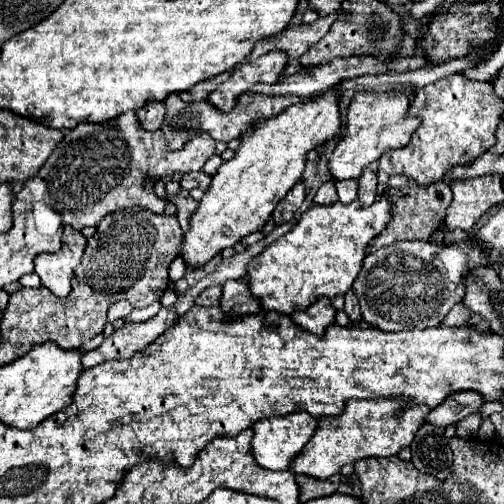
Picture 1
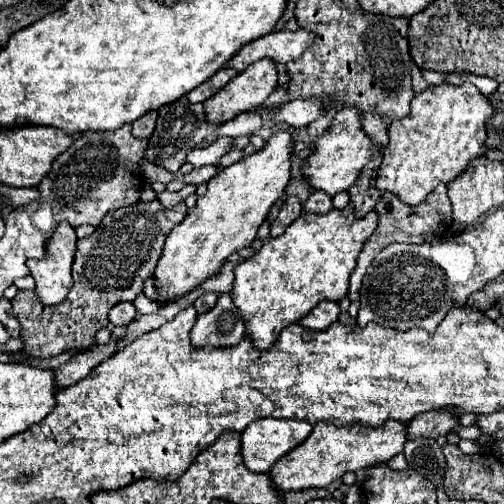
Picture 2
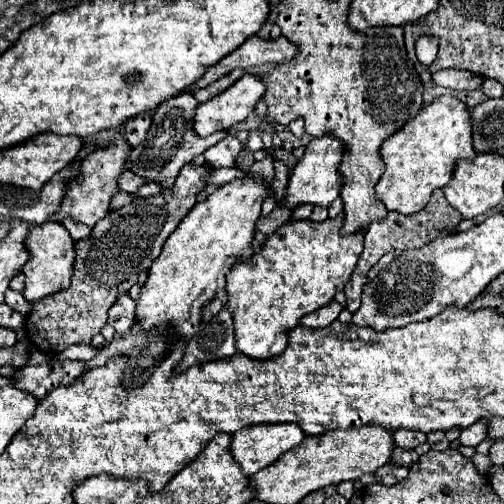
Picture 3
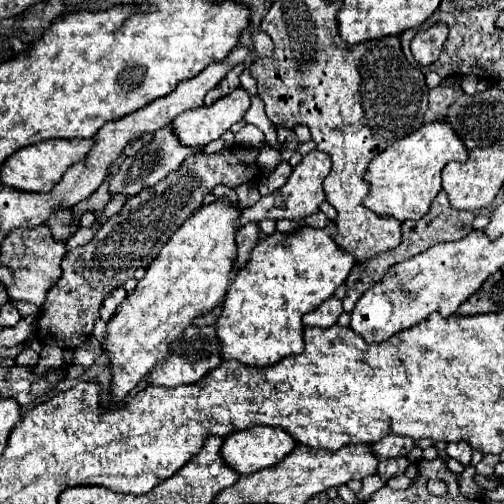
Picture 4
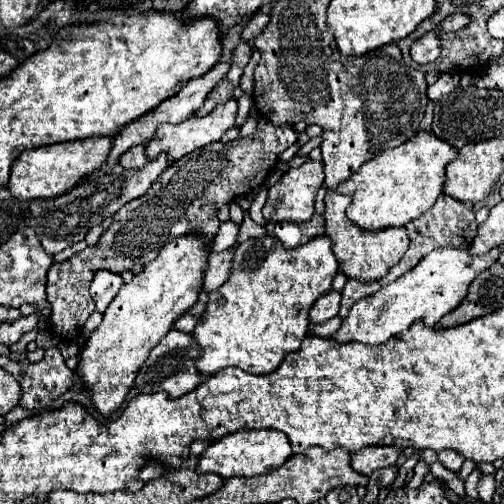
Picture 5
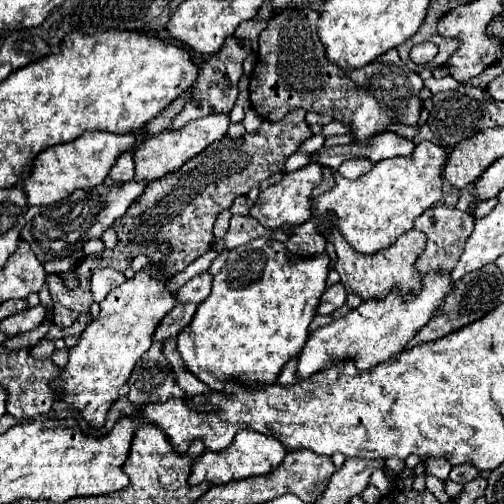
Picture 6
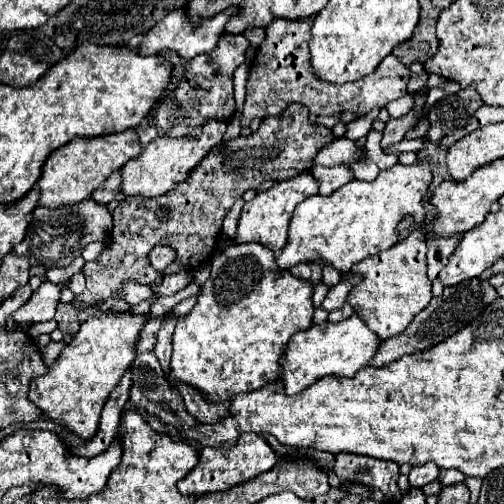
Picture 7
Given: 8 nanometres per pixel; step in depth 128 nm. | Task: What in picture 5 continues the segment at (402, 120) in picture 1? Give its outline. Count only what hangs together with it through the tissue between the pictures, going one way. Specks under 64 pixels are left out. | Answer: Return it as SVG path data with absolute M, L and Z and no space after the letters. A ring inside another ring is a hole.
M304 162L298 168L290 168L270 190L268 200L262 208L262 216L268 222L306 222L314 214L314 196L324 184L324 170L320 162ZM232 220L224 222L212 240L212 246L210 246L212 252L222 252L222 250L232 248L232 244L236 242L236 236L238 236L238 226Z

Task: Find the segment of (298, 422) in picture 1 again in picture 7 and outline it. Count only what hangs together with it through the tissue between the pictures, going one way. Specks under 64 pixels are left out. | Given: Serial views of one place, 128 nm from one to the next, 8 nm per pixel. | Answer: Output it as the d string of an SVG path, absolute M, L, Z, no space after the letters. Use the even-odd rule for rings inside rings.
M244 432L240 434L236 446L232 448L202 448L200 452L200 460L198 464L192 468L192 472L178 482L178 490L182 494L190 494L190 496L202 496L202 494L210 494L210 492L224 492L232 486L244 484L252 478L256 478L262 472L272 470L276 464L276 454L274 450L254 432Z

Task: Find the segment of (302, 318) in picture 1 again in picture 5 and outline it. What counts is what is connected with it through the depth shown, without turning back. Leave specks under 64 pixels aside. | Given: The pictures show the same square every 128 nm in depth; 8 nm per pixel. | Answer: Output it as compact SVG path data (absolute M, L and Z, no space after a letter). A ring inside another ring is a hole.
M336 290L326 292L312 306L312 310L310 310L310 322L312 324L322 324L322 322L334 318L338 314L338 306L340 306L340 292L336 292Z

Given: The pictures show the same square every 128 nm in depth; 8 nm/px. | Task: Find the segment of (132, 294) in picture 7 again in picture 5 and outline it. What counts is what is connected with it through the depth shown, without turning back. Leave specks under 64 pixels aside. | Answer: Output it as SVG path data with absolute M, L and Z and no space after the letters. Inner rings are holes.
M108 270L96 272L96 276L92 278L92 284L90 284L90 296L94 298L98 312L104 312L108 308L108 304L112 302L112 298L116 296L116 292L120 290L122 284L124 282L122 282L120 274L114 274Z

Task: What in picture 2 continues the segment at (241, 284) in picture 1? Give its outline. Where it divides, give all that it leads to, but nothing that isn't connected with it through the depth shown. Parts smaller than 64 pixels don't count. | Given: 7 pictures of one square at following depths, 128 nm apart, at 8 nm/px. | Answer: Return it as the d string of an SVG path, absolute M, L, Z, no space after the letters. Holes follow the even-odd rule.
M222 294L210 312L196 318L190 342L194 348L228 348L236 346L244 336L244 320L238 314L238 308L232 304L230 294Z

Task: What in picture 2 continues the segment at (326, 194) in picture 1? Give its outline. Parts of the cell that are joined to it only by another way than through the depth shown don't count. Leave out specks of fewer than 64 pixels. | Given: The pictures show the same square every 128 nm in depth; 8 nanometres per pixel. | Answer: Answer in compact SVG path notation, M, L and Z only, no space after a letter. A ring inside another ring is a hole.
M312 192L310 198L302 204L304 212L314 212L314 214L326 214L328 210L332 210L332 198L324 196L324 192Z

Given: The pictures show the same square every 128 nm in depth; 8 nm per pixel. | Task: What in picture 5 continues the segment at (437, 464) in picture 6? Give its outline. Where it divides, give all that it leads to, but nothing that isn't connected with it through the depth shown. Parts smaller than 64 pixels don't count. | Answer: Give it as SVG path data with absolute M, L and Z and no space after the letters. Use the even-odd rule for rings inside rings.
M442 450L442 452L438 454L438 462L440 462L446 470L450 470L450 472L458 472L460 466L462 466L462 462L464 462L464 458L460 458L460 454L454 452L454 450Z

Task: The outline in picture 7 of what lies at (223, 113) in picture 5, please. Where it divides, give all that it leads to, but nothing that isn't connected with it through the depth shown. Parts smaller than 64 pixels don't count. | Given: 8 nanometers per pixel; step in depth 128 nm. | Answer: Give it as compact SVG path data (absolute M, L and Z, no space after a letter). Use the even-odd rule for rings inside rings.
M208 120L208 124L202 128L200 138L168 138L160 136L152 140L142 154L136 160L130 160L122 168L122 184L120 190L126 196L144 196L144 198L156 198L162 196L164 192L170 192L176 184L184 182L190 170L194 170L200 160L214 148L216 144L222 142L222 136L226 132L226 124L220 120Z

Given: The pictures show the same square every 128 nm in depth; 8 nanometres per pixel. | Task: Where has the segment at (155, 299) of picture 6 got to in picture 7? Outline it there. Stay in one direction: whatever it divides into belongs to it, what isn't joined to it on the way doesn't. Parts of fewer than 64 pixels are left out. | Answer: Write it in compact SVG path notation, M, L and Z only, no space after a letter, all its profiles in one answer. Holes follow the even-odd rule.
M130 312L106 314L102 318L88 316L48 372L32 380L30 400L52 422L60 424L82 440L90 440L96 434L104 400L108 400L112 388L116 388L120 376L130 368L136 356L134 344L138 342L138 334L144 324L146 316Z

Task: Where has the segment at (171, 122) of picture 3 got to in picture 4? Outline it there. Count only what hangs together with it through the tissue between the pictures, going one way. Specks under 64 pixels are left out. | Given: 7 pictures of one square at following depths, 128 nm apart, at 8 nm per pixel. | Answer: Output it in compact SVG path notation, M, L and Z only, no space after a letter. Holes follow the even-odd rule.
M168 126L160 128L158 132L154 132L154 138L148 146L144 146L138 154L134 154L134 158L126 158L120 166L120 174L114 174L108 182L108 190L110 194L126 194L136 196L138 192L142 192L144 188L152 188L154 184L158 184L162 178L166 178L172 170L178 170L180 164L184 162L186 156L198 152L200 148L186 148L178 142L178 138L172 134L172 130Z

